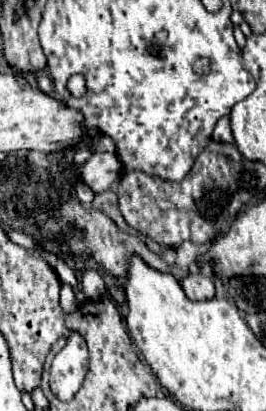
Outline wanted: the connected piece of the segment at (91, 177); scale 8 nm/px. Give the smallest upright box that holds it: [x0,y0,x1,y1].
[79,153,123,193]

